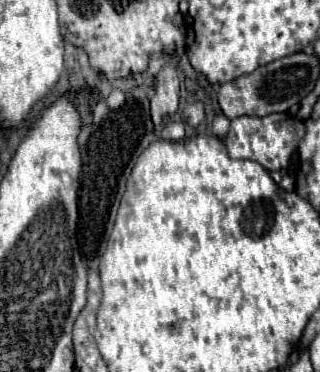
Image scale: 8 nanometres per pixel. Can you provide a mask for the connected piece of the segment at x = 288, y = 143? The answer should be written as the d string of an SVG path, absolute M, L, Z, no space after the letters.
M272 113L264 117L242 115L230 121L228 139L224 141L224 145L232 159L250 159L260 163L268 171L280 171L290 163L290 157L298 149L302 137L304 137L304 123L296 117L292 117L290 121L288 113Z

